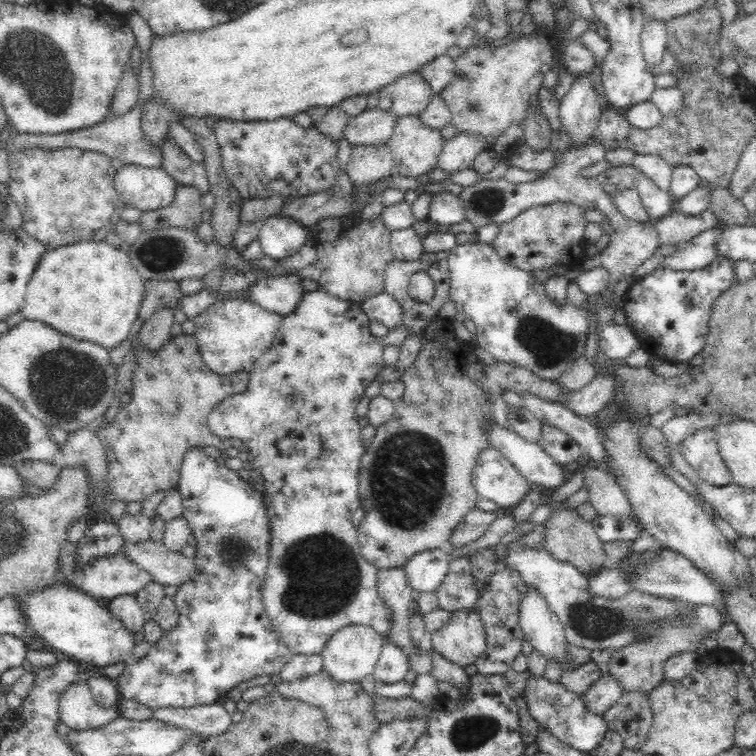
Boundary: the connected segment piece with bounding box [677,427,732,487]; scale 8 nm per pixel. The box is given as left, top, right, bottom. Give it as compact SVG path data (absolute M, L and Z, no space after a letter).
M712 427L689 434L677 447L703 481L718 487L732 483L731 473L722 460Z

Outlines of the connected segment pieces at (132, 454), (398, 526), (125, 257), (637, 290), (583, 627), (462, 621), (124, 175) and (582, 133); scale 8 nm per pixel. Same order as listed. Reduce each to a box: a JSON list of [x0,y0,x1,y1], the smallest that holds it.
[[96,333,249,508],[357,317,564,569],[21,241,145,349],[622,256,734,363],[504,542,696,655],[431,608,486,667],[114,165,178,211],[559,73,605,149]]

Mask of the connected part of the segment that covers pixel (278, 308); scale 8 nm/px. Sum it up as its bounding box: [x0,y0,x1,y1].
[246,274,305,314]

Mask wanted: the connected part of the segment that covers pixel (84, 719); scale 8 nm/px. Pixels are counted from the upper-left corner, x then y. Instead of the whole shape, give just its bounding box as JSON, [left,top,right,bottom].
[59,681,119,729]

